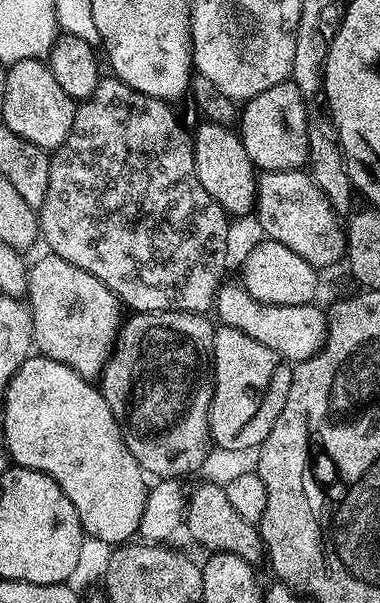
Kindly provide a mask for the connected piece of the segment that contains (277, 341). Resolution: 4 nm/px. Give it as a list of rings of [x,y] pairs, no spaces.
[[[222,283],[215,301],[216,319],[221,319],[220,323],[224,327],[239,330],[247,334],[247,338],[255,338],[255,342],[263,342],[263,346],[275,350],[286,362],[300,362],[311,358],[325,345],[327,316],[324,311],[317,309],[316,303],[299,306],[264,304],[251,298],[240,283],[229,283]]]

